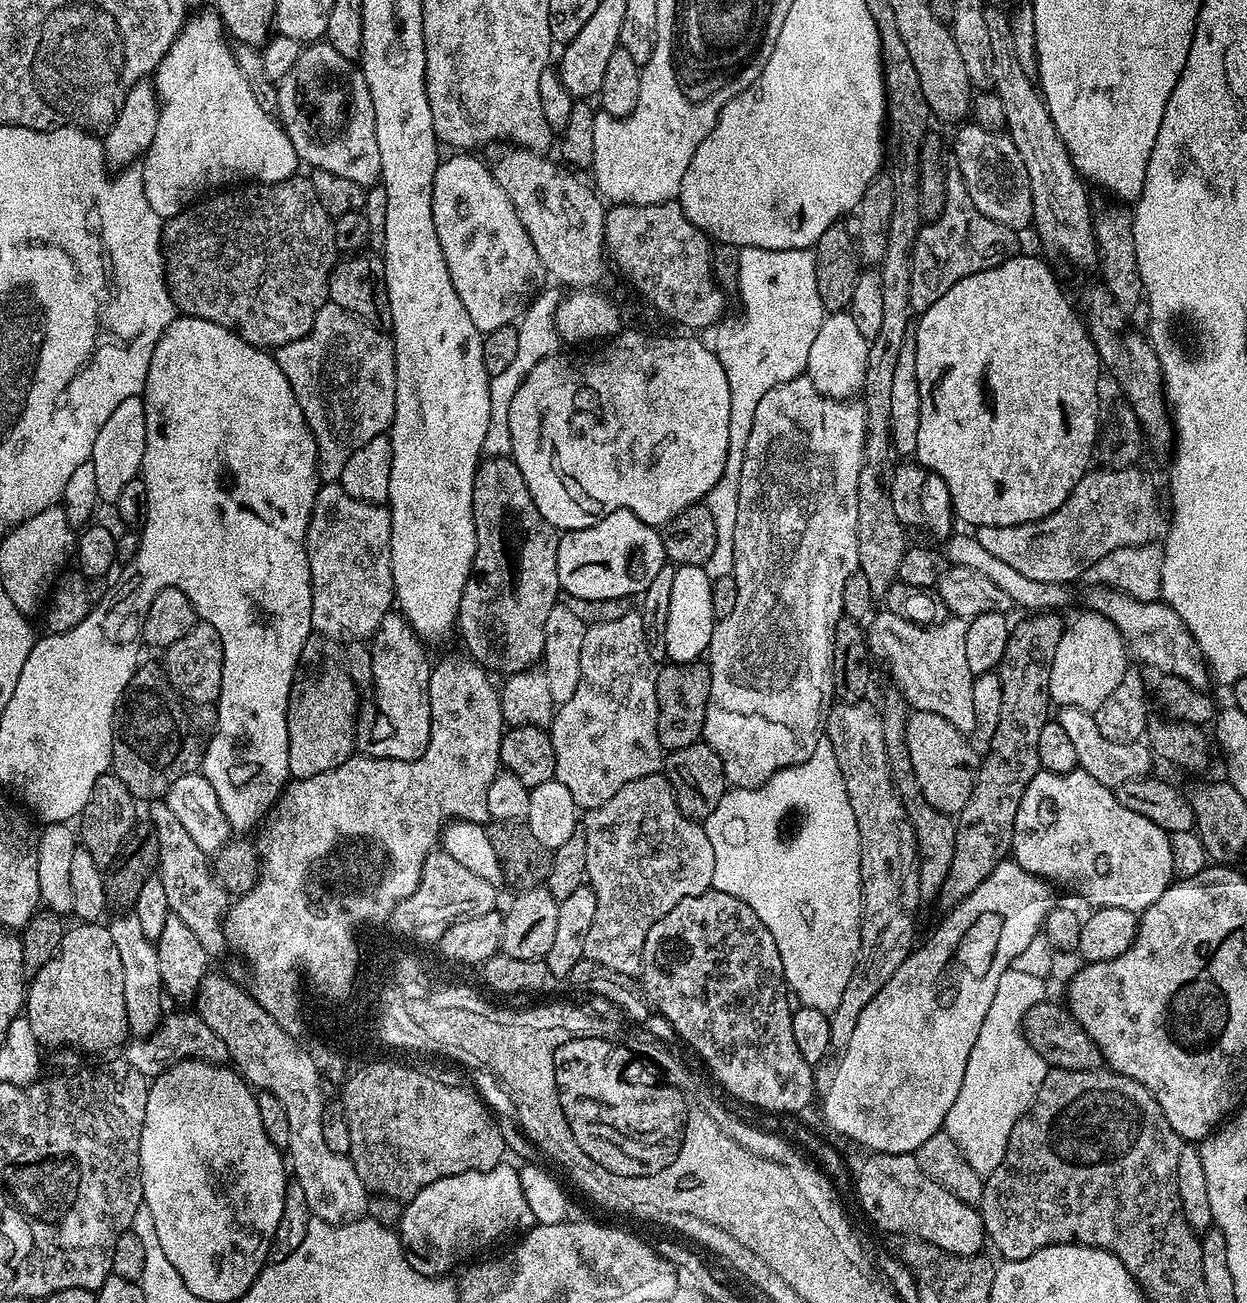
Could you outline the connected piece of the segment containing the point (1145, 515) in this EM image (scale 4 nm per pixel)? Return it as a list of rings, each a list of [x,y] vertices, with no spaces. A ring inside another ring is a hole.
[[[1136,466],[1122,470],[1089,470],[1084,473],[1078,486],[1074,486],[1070,498],[1066,498],[1066,502],[1062,502],[1054,514],[1029,524],[982,526],[975,529],[976,540],[982,542],[982,546],[994,554],[994,558],[1002,558],[1002,562],[1014,566],[1014,570],[1019,570],[1021,574],[1026,574],[1026,578],[1038,578],[1038,582],[1047,584],[1079,581],[1084,572],[1090,570],[1098,558],[1106,558],[1110,550],[1147,544],[1153,539],[1152,531],[1156,528],[1156,488],[1148,481],[1147,474],[1139,472],[1140,470]]]

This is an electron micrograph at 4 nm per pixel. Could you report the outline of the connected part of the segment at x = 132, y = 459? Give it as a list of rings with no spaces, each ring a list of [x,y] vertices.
[[[140,396],[126,398],[119,406],[114,406],[110,418],[98,430],[98,439],[94,441],[94,450],[90,461],[92,476],[90,482],[98,486],[97,501],[108,503],[108,506],[115,505],[118,494],[130,481],[140,476],[142,458],[146,454],[146,410],[144,401]]]

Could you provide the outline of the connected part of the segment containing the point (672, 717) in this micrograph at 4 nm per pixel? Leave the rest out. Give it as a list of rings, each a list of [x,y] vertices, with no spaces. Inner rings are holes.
[[[665,663],[656,673],[656,697],[658,742],[664,747],[665,753],[682,750],[682,746],[690,746],[703,737],[706,706],[710,698],[710,670],[707,663]]]

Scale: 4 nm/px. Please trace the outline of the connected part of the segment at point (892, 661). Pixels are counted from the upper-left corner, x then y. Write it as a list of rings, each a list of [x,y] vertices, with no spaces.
[[[885,610],[877,611],[866,628],[868,650],[877,661],[885,660],[888,663],[888,672],[896,683],[893,684],[895,691],[904,695],[909,709],[938,714],[946,718],[954,730],[972,734],[976,727],[974,677],[970,665],[966,663],[968,620],[947,619],[922,625],[903,620],[897,614]]]

